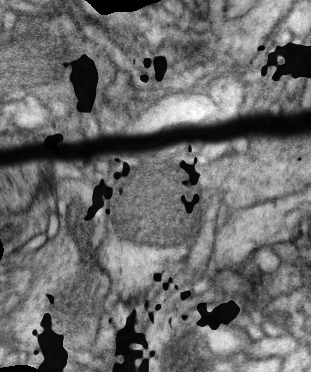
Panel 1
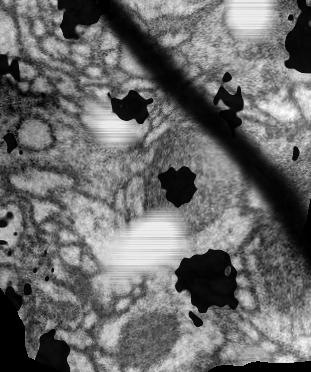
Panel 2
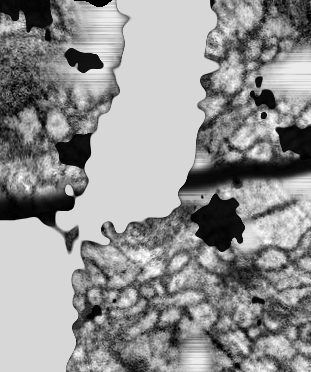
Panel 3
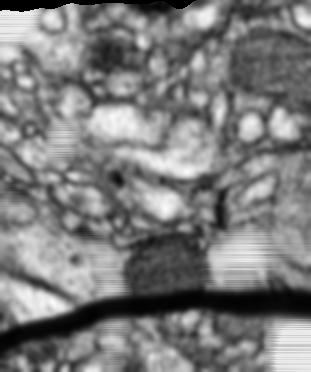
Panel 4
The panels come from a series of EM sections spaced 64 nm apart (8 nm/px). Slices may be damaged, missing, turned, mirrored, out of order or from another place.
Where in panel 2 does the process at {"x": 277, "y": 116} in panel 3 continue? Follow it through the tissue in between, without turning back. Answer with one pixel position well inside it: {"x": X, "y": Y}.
{"x": 81, "y": 58}

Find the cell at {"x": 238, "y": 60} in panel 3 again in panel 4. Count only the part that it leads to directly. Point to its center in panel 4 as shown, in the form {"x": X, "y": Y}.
{"x": 71, "y": 101}

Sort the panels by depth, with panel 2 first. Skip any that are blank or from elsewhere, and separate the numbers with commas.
2, 1, 4, 3

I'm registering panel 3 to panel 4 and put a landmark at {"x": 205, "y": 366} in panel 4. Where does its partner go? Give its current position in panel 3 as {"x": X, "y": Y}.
{"x": 104, "y": 349}

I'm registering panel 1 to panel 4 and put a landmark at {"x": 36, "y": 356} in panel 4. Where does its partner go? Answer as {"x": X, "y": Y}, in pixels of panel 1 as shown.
{"x": 282, "y": 316}

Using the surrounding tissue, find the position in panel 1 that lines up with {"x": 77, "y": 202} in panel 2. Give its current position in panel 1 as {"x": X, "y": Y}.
{"x": 261, "y": 209}

